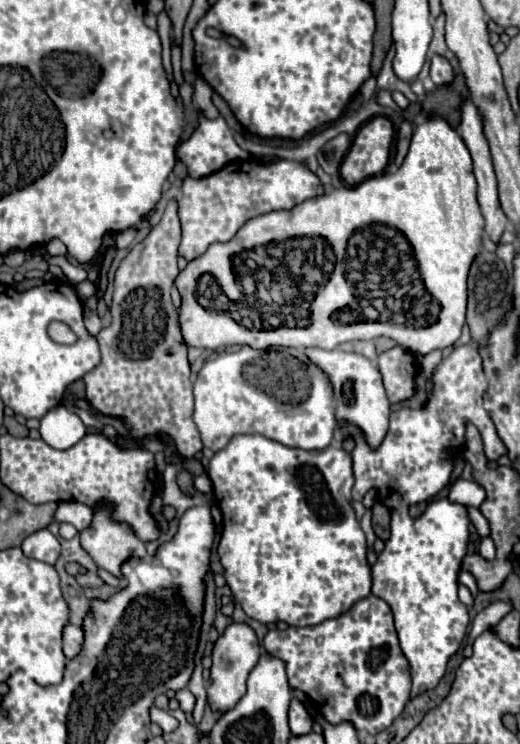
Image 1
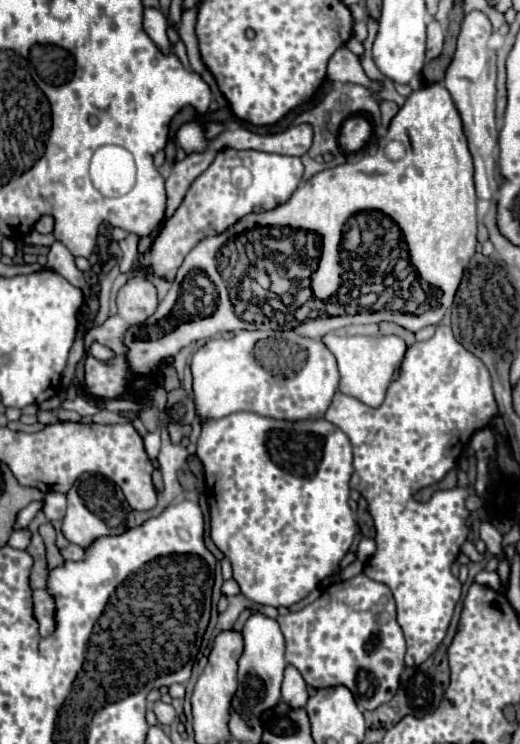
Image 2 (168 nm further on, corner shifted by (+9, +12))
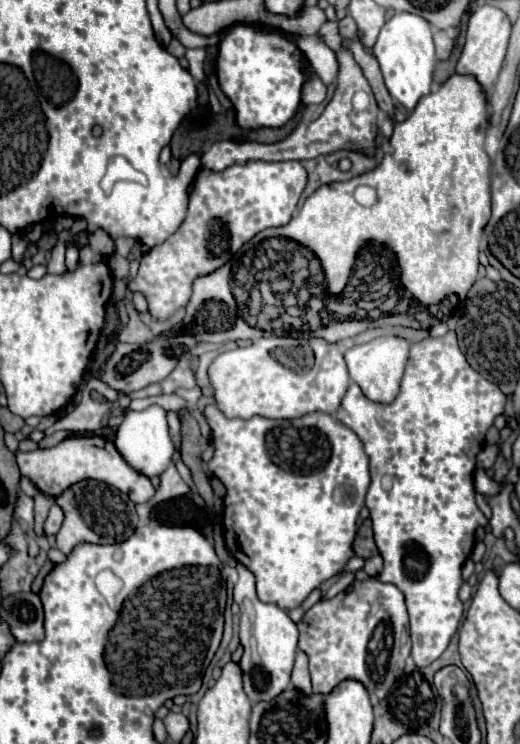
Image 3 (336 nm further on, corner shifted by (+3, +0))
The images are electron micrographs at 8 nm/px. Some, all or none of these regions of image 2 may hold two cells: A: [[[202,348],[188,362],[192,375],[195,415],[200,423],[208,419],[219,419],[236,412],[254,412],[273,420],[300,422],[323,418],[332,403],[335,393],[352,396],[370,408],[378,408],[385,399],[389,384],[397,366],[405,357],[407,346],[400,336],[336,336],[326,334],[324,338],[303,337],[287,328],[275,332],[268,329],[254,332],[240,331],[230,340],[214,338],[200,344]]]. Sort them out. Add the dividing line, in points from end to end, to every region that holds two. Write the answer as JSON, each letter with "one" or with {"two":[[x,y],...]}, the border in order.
{"A":{"two":[[321,339],[320,341],[332,354],[336,363],[338,371],[337,390]]}}

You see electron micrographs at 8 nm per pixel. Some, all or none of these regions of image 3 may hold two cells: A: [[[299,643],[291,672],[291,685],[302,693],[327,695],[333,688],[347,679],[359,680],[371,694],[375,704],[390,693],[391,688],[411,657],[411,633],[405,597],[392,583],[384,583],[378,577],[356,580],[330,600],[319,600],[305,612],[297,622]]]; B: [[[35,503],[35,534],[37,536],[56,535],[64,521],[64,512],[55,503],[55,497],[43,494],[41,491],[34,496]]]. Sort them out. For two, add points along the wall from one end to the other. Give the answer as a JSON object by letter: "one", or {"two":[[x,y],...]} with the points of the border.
{"A":{"two":[[298,649],[307,656],[310,686],[313,692]]},"B":{"two":[[54,502],[49,507],[43,521],[43,534]]}}

